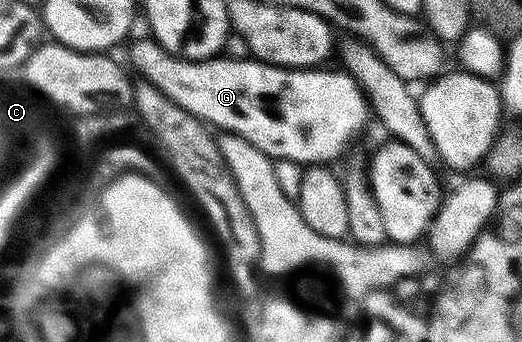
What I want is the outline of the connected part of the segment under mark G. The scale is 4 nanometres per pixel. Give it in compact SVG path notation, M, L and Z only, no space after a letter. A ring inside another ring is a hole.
M152 37L138 39L130 47L130 63L145 82L156 85L164 97L171 99L189 115L195 115L219 132L230 132L244 138L274 161L287 159L299 165L326 165L334 159L358 134L366 123L368 100L352 76L345 70L291 69L274 67L253 57L245 59L179 59L167 53Z

